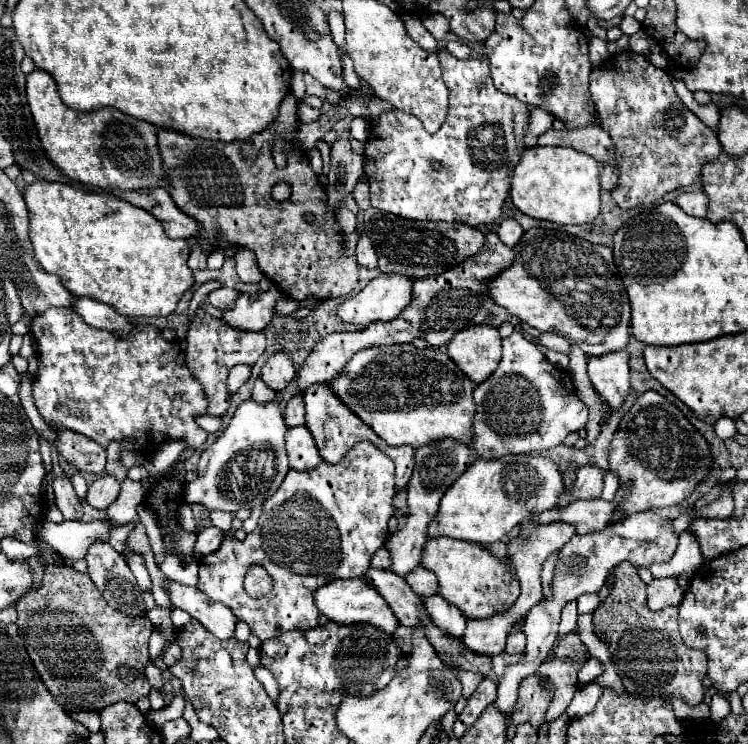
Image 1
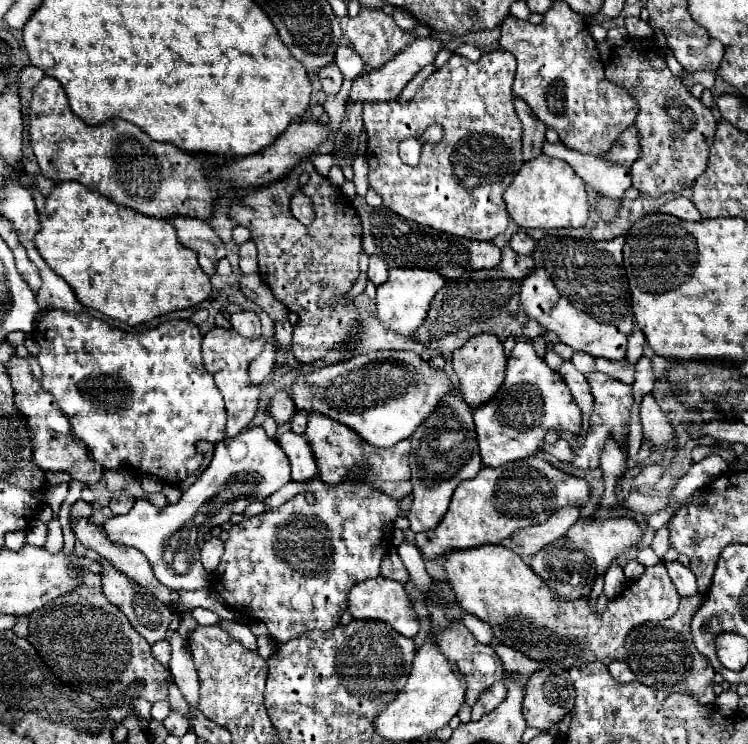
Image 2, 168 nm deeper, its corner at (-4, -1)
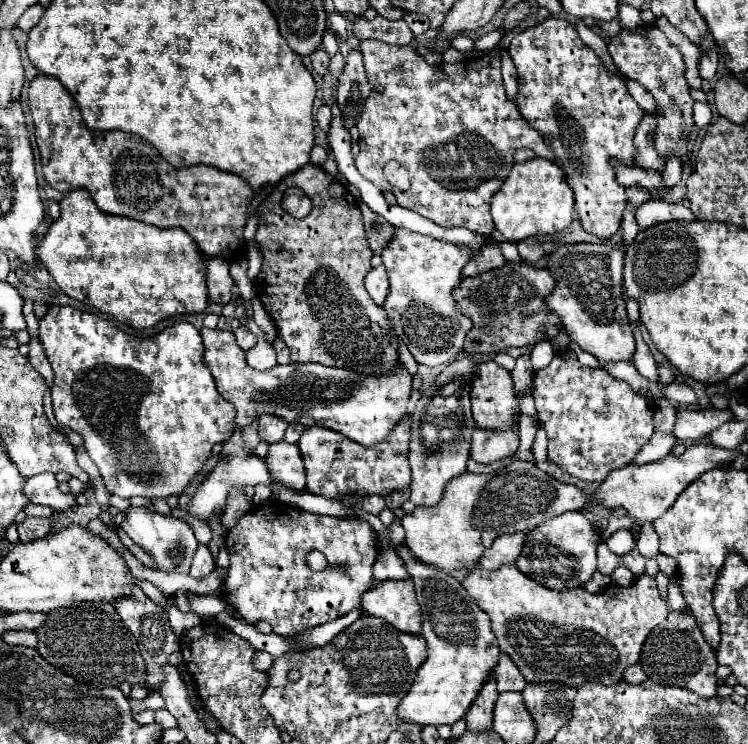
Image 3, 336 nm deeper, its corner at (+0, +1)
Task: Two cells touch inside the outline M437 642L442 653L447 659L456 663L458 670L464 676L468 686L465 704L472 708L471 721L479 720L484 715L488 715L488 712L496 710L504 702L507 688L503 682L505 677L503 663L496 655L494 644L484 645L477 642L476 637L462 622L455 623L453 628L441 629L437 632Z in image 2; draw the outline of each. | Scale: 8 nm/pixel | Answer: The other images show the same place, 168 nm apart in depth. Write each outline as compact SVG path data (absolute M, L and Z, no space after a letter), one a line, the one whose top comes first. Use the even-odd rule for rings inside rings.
M462 622L455 623L453 628L441 629L440 632L437 632L437 642L442 653L447 659L456 663L458 670L464 676L465 683L468 686L465 698L465 704L468 707L474 706L483 693L491 690L496 683L499 683L505 677L503 663L496 655L494 644L484 645L477 642L476 637Z
M503 680L496 683L491 690L482 694L478 701L472 706L472 720L476 721L488 715L488 712L492 712L500 706L507 696L507 688Z

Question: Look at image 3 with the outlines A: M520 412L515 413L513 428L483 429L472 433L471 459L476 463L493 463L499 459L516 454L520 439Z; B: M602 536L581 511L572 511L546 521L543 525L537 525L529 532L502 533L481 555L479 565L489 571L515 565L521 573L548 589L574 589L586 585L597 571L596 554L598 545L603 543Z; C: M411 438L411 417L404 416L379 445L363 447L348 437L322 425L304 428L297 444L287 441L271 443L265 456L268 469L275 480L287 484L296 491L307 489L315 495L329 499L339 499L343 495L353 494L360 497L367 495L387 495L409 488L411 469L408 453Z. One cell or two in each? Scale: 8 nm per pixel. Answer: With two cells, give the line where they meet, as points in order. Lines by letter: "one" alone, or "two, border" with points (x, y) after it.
A: one
B: two, border (529, 532), (521, 551), (516, 557), (515, 564)
C: two, border (297, 444), (304, 465), (305, 487)

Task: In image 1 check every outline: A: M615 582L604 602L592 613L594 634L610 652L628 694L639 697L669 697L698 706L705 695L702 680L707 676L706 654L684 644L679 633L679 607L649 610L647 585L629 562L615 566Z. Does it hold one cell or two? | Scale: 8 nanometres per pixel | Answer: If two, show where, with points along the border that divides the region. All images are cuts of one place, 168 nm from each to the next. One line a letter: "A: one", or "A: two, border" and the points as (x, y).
A: one

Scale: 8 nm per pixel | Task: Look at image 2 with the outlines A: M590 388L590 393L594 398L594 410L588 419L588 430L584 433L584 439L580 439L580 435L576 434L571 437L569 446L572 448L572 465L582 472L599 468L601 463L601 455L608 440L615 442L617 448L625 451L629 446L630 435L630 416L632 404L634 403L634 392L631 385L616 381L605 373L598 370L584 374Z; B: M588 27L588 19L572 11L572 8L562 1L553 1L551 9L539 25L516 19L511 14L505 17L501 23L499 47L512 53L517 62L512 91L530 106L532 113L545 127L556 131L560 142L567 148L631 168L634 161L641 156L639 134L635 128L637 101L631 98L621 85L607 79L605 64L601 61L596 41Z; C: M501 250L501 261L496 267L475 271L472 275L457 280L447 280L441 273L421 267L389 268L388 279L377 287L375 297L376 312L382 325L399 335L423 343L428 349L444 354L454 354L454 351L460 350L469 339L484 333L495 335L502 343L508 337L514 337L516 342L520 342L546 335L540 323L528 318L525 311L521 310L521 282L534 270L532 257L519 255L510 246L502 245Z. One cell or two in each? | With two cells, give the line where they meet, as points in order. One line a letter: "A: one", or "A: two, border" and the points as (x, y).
A: one
B: two, border (634, 126), (629, 126), (619, 135), (605, 153), (605, 157)
C: two, border (447, 280), (435, 293), (423, 322), (411, 337)

